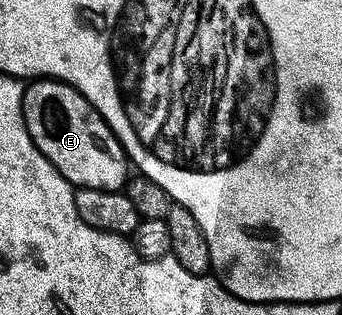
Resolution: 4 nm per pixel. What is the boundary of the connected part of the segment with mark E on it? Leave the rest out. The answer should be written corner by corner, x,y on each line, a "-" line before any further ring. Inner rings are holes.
51,79
26,86
23,113
37,148
77,189
121,191
131,178
131,164
107,121
73,87
-
130,171
130,172
129,172

